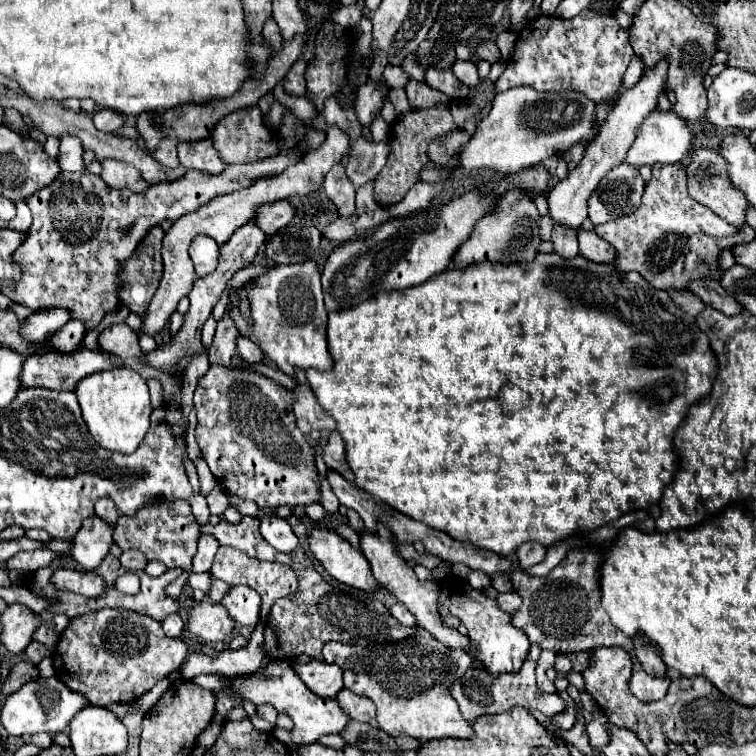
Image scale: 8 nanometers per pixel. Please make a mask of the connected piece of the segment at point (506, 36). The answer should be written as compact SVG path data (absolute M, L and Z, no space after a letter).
M502 31L498 37L496 37L496 45L502 53L504 59L510 59L512 53L514 53L514 43L516 43L516 35L512 31Z

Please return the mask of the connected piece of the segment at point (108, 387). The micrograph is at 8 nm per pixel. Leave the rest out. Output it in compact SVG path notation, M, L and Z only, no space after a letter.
M110 369L84 377L76 387L82 417L98 445L118 453L134 453L150 427L150 395L146 381L132 369Z

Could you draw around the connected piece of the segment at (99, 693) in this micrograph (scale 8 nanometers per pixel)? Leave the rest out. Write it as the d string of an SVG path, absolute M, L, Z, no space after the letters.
M100 609L96 613L80 615L70 621L70 625L60 635L60 641L52 653L56 675L76 693L84 695L90 705L108 707L114 703L132 703L150 691L160 679L174 671L180 671L188 655L188 645L182 639L170 639L164 635L162 625L152 617L126 611L126 609Z

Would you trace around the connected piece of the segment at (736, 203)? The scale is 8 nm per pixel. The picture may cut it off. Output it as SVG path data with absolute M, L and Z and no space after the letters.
M696 149L690 153L690 157L686 159L686 173L688 173L688 195L710 207L714 213L726 220L729 224L735 227L746 225L746 211L748 211L748 199L744 197L744 193L740 193L730 181L728 181L728 169L724 159L718 157L716 149Z

